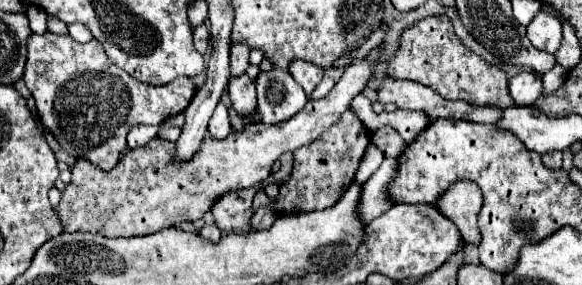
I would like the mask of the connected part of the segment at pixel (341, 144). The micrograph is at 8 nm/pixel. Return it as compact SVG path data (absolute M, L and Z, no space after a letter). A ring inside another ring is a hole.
M347 109L333 127L329 127L317 141L313 141L313 145L305 145L293 153L295 163L291 177L279 187L277 199L271 199L267 197L267 193L257 191L253 199L253 211L261 207L273 207L277 215L297 215L297 213L327 209L329 205L337 203L337 199L355 181L355 171L369 143L371 143L371 135L367 127L357 119L357 115L351 109Z

